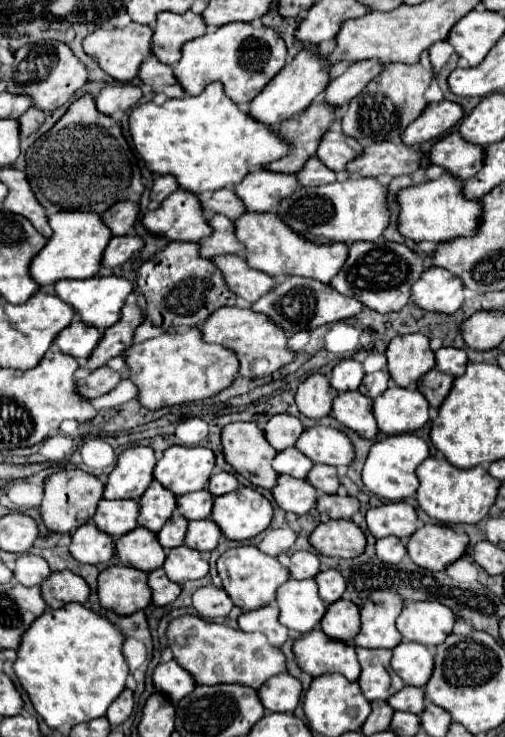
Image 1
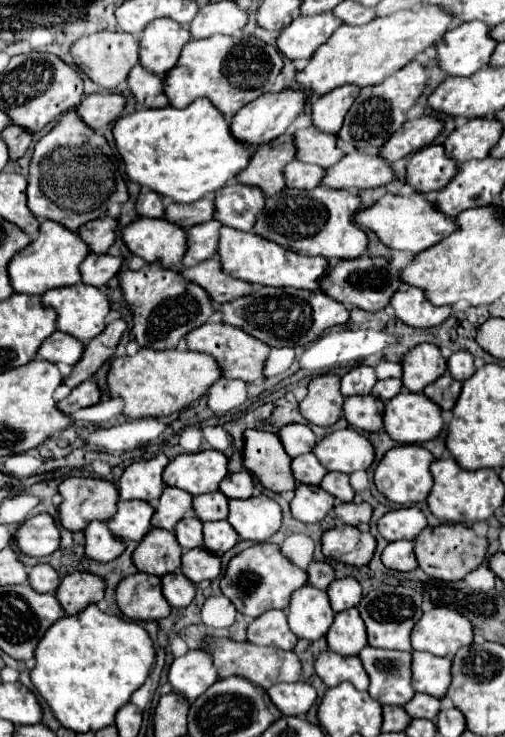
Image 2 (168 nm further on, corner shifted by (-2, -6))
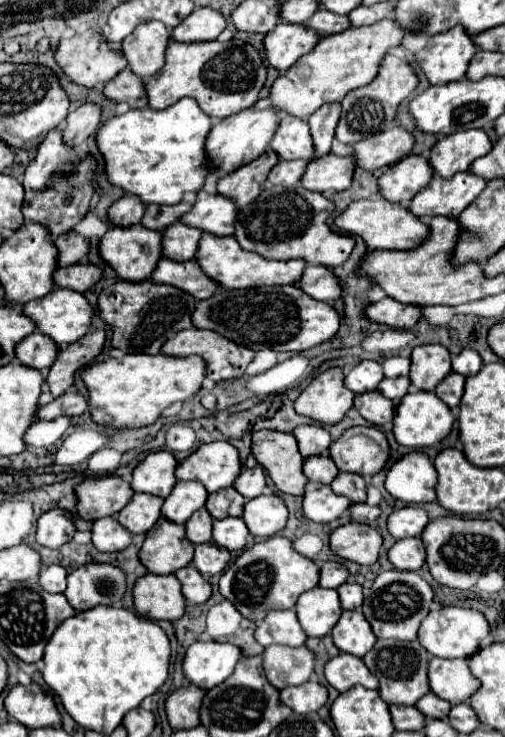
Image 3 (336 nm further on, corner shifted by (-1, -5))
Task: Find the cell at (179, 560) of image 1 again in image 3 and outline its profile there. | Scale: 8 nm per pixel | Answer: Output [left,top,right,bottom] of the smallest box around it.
[194,543,230,577]

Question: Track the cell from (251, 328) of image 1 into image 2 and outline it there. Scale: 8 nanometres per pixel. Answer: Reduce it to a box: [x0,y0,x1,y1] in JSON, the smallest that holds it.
[185,322,271,384]

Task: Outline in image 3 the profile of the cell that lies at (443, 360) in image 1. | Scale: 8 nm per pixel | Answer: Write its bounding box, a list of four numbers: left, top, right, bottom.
[452,349,482,377]

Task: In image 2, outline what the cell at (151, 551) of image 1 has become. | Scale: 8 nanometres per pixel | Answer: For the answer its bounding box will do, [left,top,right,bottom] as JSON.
[133,528,183,576]

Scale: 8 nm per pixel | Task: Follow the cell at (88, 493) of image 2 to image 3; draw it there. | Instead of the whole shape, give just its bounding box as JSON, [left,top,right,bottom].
[74,475,132,521]

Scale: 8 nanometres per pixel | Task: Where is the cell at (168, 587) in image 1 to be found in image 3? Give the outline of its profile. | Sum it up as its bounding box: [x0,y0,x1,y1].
[174,567,210,603]

